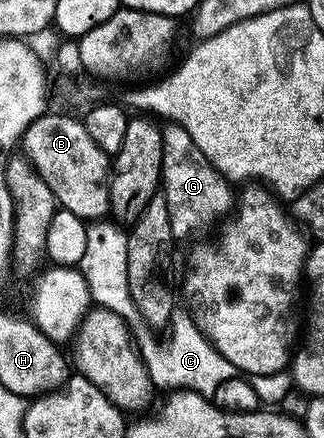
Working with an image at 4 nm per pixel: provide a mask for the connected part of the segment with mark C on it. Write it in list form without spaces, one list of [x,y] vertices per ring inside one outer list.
[[[91,221],[87,223],[85,254],[81,256],[81,261],[77,265],[77,269],[85,277],[92,300],[98,306],[117,313],[127,322],[128,327],[134,329],[133,334],[139,344],[139,351],[143,355],[147,372],[156,388],[167,387],[166,389],[196,391],[199,395],[214,396],[217,385],[221,385],[221,381],[236,378],[237,372],[234,365],[225,361],[221,353],[217,353],[217,349],[201,334],[199,326],[187,313],[179,313],[174,316],[169,327],[171,344],[168,347],[163,343],[155,343],[154,337],[151,336],[154,334],[144,326],[144,321],[138,309],[133,305],[133,297],[129,293],[127,231],[114,222],[111,222],[112,224],[107,222]]]

